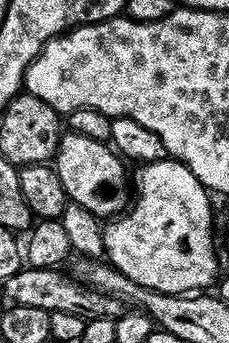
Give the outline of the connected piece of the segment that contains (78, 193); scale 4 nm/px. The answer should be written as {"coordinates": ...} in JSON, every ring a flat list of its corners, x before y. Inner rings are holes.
{"coordinates":[[65,131,58,142,54,167,58,178,62,178,62,186,71,203,86,206,90,214,101,218,115,218,121,215,130,196,129,185,128,188,124,185,126,164,105,141,86,138,77,132]]}

